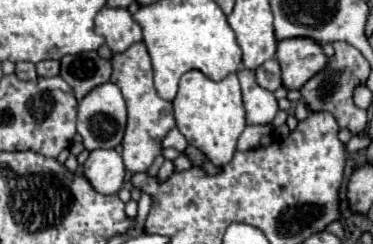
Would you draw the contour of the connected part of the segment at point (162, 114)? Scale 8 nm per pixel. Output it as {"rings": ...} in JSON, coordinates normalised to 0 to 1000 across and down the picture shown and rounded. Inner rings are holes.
{"rings":[[[386,172],[354,180],[338,213],[300,221],[300,270],[306,270],[306,295],[300,295],[295,336],[327,369],[327,393],[332,393],[338,443],[343,443],[343,508],[338,508],[338,541],[332,541],[332,574],[327,574],[332,680],[359,713],[391,705],[402,689],[402,672],[413,664],[413,648],[424,631],[434,631],[434,615],[440,615],[434,574],[450,549],[450,533],[472,525],[461,418],[429,402],[413,361],[402,230],[397,230]]]}

